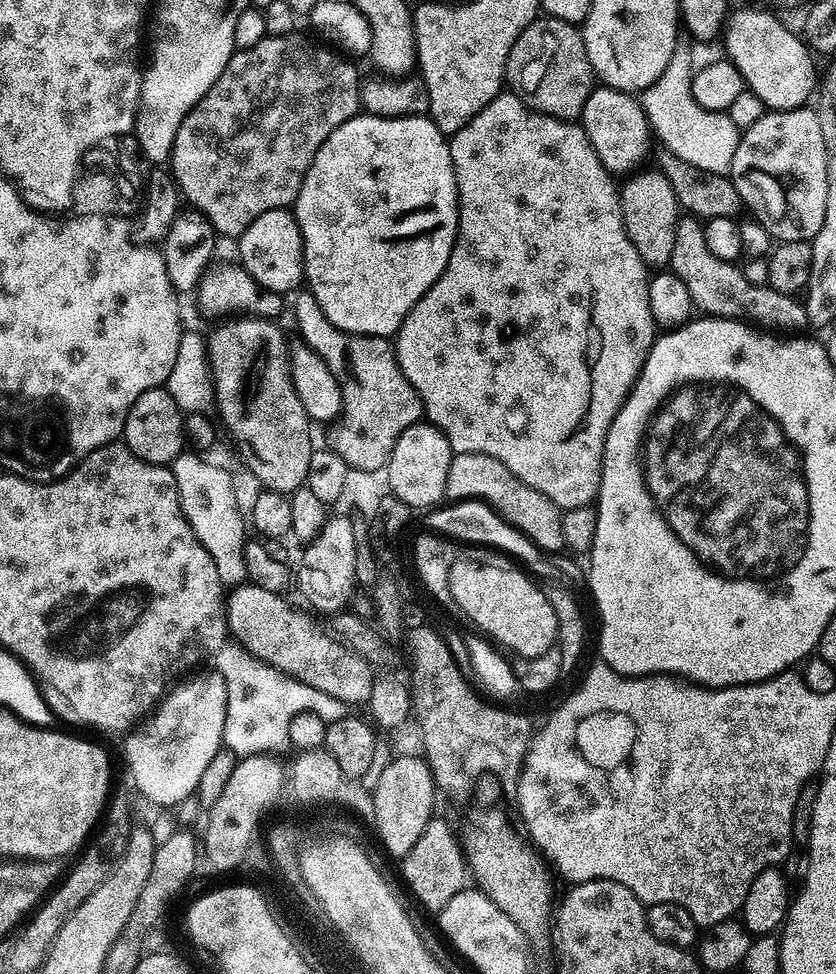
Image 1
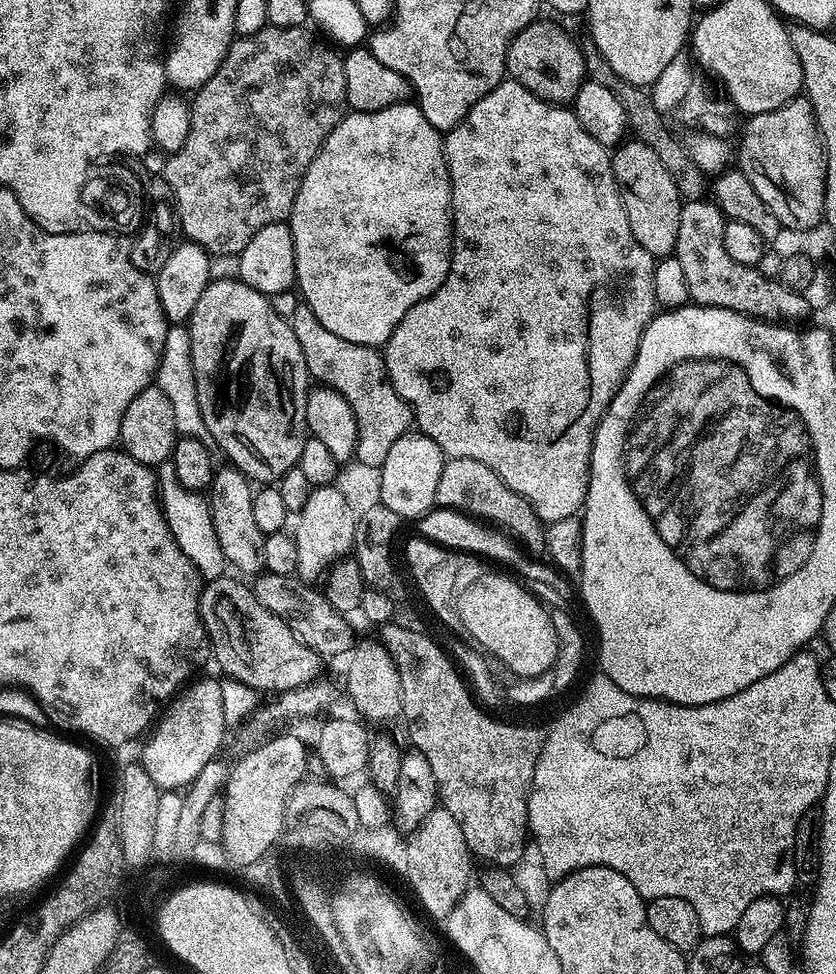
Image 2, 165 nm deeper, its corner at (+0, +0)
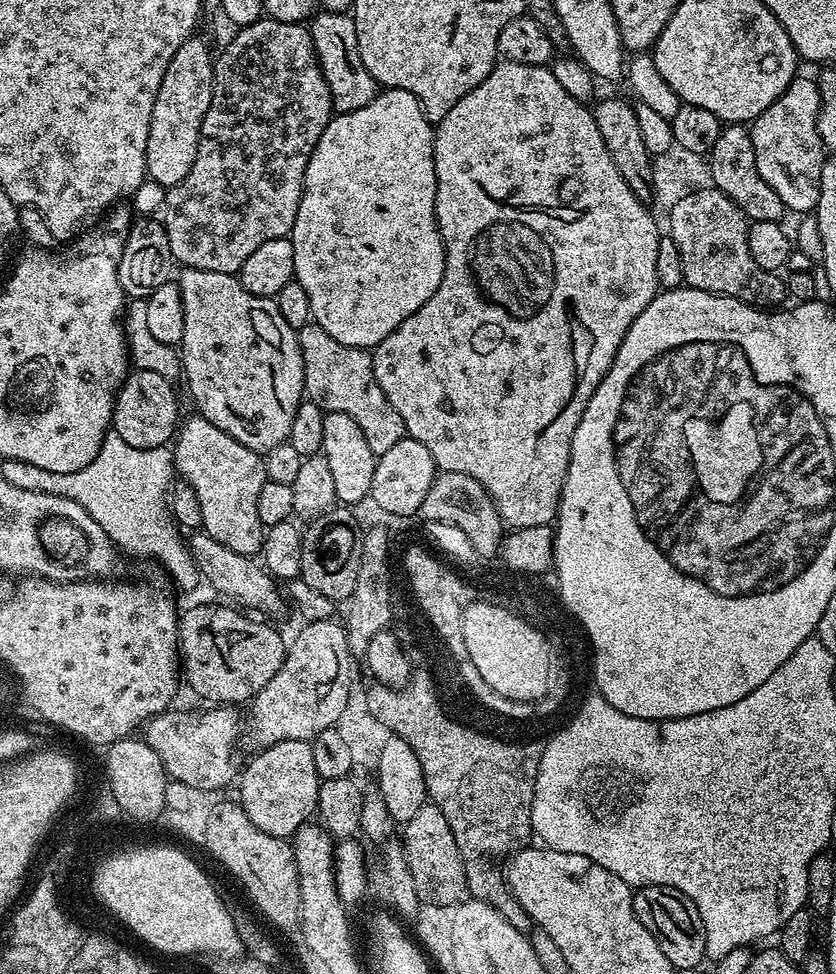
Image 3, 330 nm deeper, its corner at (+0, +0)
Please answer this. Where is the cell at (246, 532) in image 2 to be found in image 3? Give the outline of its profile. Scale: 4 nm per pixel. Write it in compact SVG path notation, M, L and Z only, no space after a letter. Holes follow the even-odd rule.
M192 414L179 425L174 437L174 468L182 475L183 483L189 484L197 492L197 498L202 510L203 531L208 532L222 546L230 546L234 554L255 557L264 547L264 534L266 525L258 518L258 494L262 490L264 481L264 461L261 453L242 446L226 430L218 430L214 422L210 422L205 416Z

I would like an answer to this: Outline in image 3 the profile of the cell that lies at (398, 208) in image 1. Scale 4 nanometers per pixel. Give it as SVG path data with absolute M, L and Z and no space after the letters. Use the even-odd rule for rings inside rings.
M384 88L370 102L370 106L362 106L362 110L353 112L341 112L333 115L332 121L326 126L322 138L318 138L318 146L314 146L314 154L310 154L310 162L306 166L306 178L304 179L304 189L302 190L302 202L298 206L298 218L294 218L292 235L290 237L294 246L294 278L306 290L306 298L310 301L312 320L330 338L337 342L342 342L342 346L354 346L371 350L382 342L442 282L444 273L444 243L440 237L440 228L436 224L436 175L434 174L434 150L432 149L432 138L434 135L433 125L427 116L424 115L424 108L414 98L412 92L407 92L401 88Z

